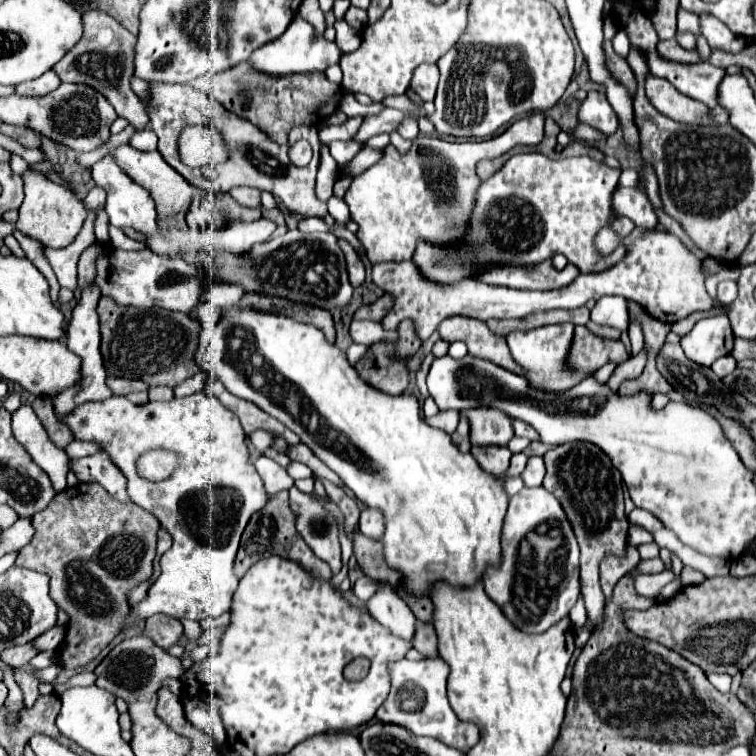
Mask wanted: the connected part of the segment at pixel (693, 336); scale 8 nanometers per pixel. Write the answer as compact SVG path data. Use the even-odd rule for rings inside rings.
M726 315L700 319L694 329L682 337L680 345L688 359L698 365L710 367L718 357L724 357L732 351L732 327Z

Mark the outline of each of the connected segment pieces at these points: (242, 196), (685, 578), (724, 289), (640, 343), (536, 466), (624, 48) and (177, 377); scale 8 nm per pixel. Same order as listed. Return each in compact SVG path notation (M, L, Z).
M236 187L236 189L232 189L232 191L230 191L230 195L232 195L240 205L262 209L262 203L260 203L260 191L258 191L258 189L250 189L250 187Z
M684 567L682 569L682 585L698 585L704 579L706 577L700 571L696 571L696 569L690 569L690 567Z
M720 281L718 283L718 299L720 303L732 303L738 295L736 281Z
M636 321L636 325L630 325L628 335L630 335L630 341L632 341L630 357L634 357L634 355L638 355L640 349L644 347L644 339L642 339L642 331L640 331L640 323L638 323L638 321Z
M530 457L526 469L522 471L522 481L526 487L540 487L544 479L544 461L542 457Z
M616 33L616 37L614 37L614 51L616 51L620 57L628 57L630 45L628 45L628 39L626 39L624 33Z
M102 297L98 303L102 357L108 375L142 379L148 385L176 387L184 379L198 373L194 363L194 351L198 345L198 323L186 313L164 309L134 309L118 307L110 297Z

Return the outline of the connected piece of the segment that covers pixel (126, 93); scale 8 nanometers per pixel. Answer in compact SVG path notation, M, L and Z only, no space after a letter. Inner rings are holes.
M102 11L84 13L82 27L84 27L84 33L78 45L74 45L74 49L70 49L70 53L66 53L66 57L62 57L58 65L54 65L54 71L64 83L86 83L94 87L112 103L118 117L124 117L136 131L146 129L148 125L146 107L142 105L140 97L130 87L130 77L134 73L136 35L132 35L114 17Z

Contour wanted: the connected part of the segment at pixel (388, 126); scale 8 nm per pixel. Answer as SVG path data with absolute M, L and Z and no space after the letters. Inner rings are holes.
M384 109L382 113L378 115L368 115L364 117L358 133L352 137L352 141L356 143L366 143L370 137L374 135L382 135L382 133L390 133L398 127L398 123L404 119L404 117L418 117L414 113L404 113L404 111L398 111L398 109Z

